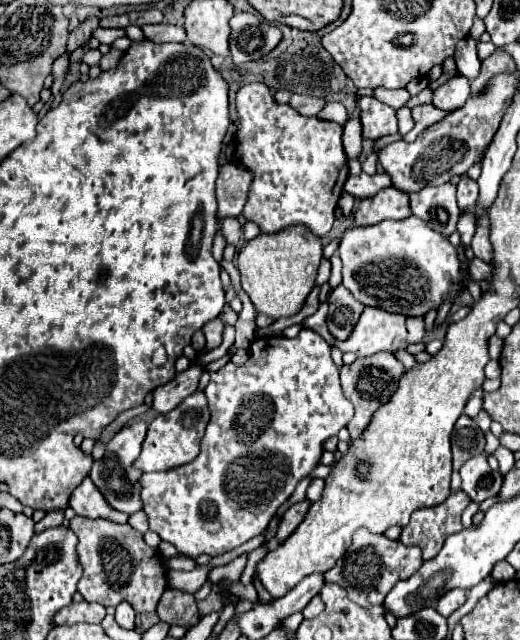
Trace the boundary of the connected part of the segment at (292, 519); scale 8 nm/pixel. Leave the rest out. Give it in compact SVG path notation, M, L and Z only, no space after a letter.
M306 498L306 500L302 500L302 502L298 502L298 504L294 504L292 508L286 510L282 522L278 524L278 532L276 532L276 538L278 538L280 542L286 540L286 538L298 528L298 524L304 520L304 516L306 516L310 504L312 504L312 502Z

